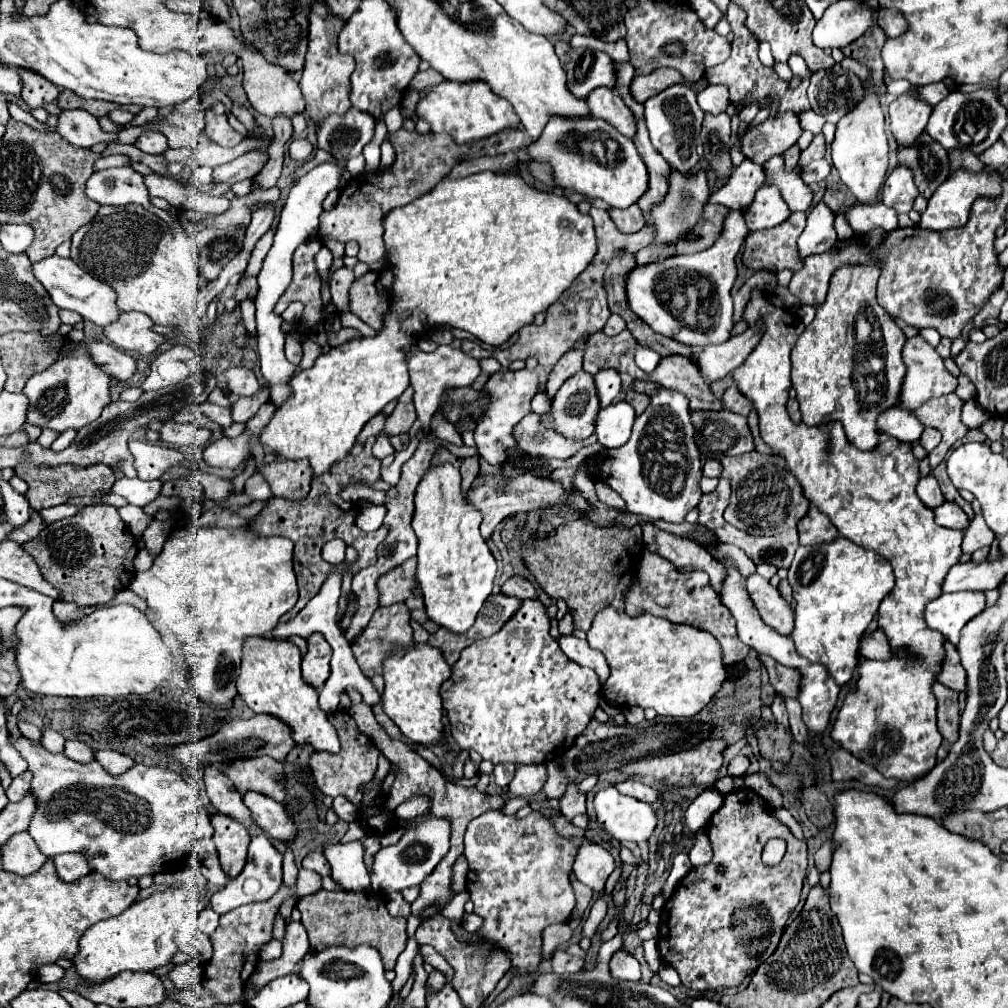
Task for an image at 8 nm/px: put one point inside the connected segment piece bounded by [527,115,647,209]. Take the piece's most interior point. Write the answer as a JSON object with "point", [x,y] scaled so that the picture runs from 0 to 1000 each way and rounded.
{"point":[614,184]}

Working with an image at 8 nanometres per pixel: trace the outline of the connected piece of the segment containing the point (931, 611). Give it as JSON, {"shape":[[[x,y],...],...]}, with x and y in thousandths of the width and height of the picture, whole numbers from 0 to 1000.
{"shape":[[[951,586],[932,590],[918,602],[918,616],[922,624],[936,628],[945,640],[949,640],[955,620],[977,604],[977,592],[973,586]]]}

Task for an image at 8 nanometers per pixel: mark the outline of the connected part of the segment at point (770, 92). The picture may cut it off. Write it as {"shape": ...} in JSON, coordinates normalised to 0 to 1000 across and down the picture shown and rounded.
{"shape":[[[723,3],[721,21],[723,21],[725,33],[727,33],[725,55],[723,55],[723,59],[719,63],[709,64],[709,66],[699,70],[699,78],[703,80],[703,84],[719,84],[723,88],[725,102],[735,102],[737,106],[741,106],[741,102],[753,102],[753,108],[767,108],[767,102],[773,98],[773,104],[771,104],[769,110],[787,110],[791,114],[801,110],[803,108],[803,100],[801,100],[803,80],[801,78],[795,80],[793,86],[785,90],[783,84],[771,76],[767,66],[759,66],[753,61],[753,57],[751,57],[753,43],[749,41],[749,37],[739,27],[739,11],[735,7]]]}

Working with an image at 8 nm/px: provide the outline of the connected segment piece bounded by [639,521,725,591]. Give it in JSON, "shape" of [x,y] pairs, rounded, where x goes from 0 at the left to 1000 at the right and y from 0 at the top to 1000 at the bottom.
{"shape":[[[634,519],[638,525],[638,539],[644,547],[658,551],[660,555],[664,555],[674,566],[688,566],[688,564],[695,564],[699,568],[703,568],[705,572],[705,580],[713,586],[715,584],[715,576],[719,570],[719,563],[705,555],[705,551],[701,551],[701,547],[697,543],[693,543],[689,537],[686,539],[686,535],[678,535],[672,531],[666,531],[664,527],[658,527],[654,523],[650,523],[648,519]]]}

